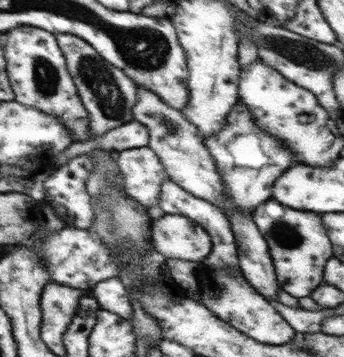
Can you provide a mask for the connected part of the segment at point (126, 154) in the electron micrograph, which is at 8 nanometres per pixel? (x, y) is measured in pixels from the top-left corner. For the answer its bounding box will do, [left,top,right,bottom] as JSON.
[116,147,168,208]

